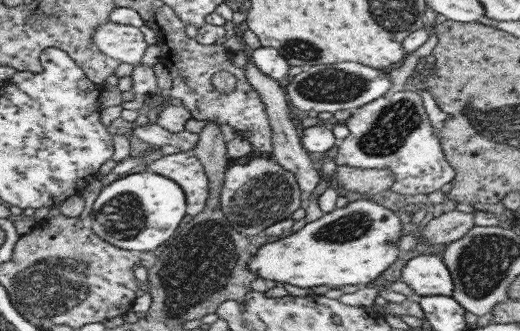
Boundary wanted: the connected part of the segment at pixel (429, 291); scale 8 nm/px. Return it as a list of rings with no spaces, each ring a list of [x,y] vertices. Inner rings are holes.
[[[433,250],[407,260],[400,273],[400,280],[411,289],[415,298],[430,295],[451,297],[454,289],[451,275]]]

